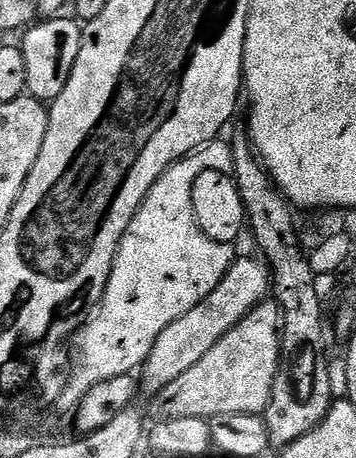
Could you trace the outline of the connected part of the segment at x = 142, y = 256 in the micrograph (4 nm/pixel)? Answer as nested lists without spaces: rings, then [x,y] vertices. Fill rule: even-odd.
[[[224,140],[208,142],[193,154],[174,163],[156,181],[154,188],[150,188],[134,220],[130,220],[130,228],[126,228],[122,236],[110,280],[106,284],[106,292],[79,331],[80,347],[76,350],[76,358],[74,354],[74,366],[76,362],[77,370],[71,371],[66,387],[67,393],[73,394],[73,399],[83,398],[90,392],[90,388],[94,388],[94,384],[102,380],[139,371],[150,354],[150,348],[154,348],[158,336],[162,336],[162,332],[166,332],[166,328],[170,328],[170,324],[174,324],[178,316],[186,316],[190,308],[202,304],[202,300],[206,300],[206,296],[210,296],[210,292],[218,288],[222,276],[226,276],[238,257],[237,247],[227,242],[210,240],[210,236],[206,236],[206,232],[198,228],[198,216],[194,216],[192,185],[194,180],[198,180],[198,176],[202,176],[202,172],[213,170],[232,174],[233,168],[234,152],[231,145]]]

